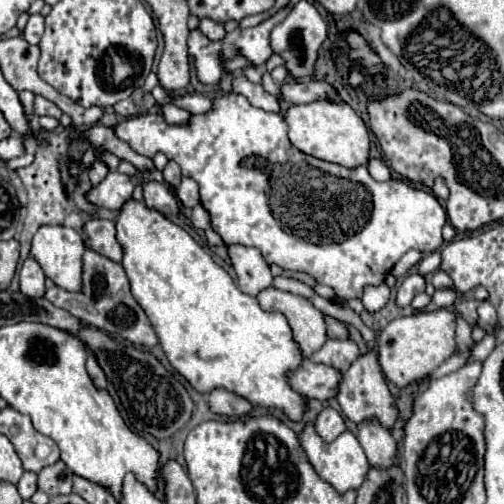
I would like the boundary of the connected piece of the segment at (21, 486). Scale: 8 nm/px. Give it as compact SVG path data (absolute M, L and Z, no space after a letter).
M24 473L22 475L22 479L18 481L18 491L20 491L20 495L22 495L22 499L30 499L34 493L36 493L36 489L38 489L38 485L36 485L36 473Z

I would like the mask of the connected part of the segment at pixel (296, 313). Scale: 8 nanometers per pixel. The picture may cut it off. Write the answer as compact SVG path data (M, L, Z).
M268 287L266 291L260 291L256 299L260 301L262 309L280 311L286 315L294 339L300 343L304 357L310 357L328 341L324 315L308 299L280 291L276 287Z

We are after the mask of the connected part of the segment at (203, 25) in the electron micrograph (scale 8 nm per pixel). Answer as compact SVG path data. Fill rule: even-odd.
M208 17L200 21L200 29L208 39L222 39L222 35L224 35L224 25L218 21L212 21Z

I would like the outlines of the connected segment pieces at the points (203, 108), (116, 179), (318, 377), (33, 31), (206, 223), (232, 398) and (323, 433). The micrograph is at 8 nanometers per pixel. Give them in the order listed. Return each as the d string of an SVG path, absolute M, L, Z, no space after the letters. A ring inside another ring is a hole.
M184 95L176 97L174 103L178 103L182 109L188 109L190 113L208 113L212 109L212 99L206 95Z
M144 171L142 177L134 177L130 179L128 175L122 175L122 173L108 173L106 179L98 185L98 187L92 187L92 191L88 193L88 199L92 203L96 203L98 207L106 207L106 209L120 209L130 197L132 197L132 191L136 187L136 183L142 183L146 179L154 179L158 183L164 183L172 193L176 191L172 185L168 185L162 177L160 171Z
M304 359L304 365L288 375L290 385L302 393L304 397L310 399L334 399L338 395L340 383L342 383L342 373L334 367L326 367L326 365L316 365L310 363L308 359Z
M30 15L26 29L24 29L24 39L30 45L38 45L42 33L44 33L44 17L42 15Z
M196 205L192 209L192 225L196 229L208 229L210 227L210 215L208 215L208 211L202 205Z
M222 389L212 391L208 397L208 403L210 403L212 413L216 413L216 415L244 417L244 415L252 413L252 405L246 399L234 395L230 391L222 391Z
M324 409L318 419L316 419L316 433L326 441L326 443L332 443L340 433L346 431L346 425L344 425L344 419L338 411L334 409Z

